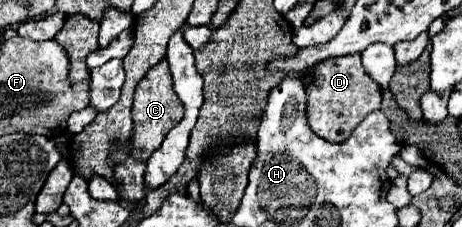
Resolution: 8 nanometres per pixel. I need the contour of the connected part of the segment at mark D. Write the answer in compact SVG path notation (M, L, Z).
M360 55L332 57L312 67L310 71L316 81L308 89L308 123L326 141L342 143L350 137L354 127L372 111L380 109L380 89L364 73Z

